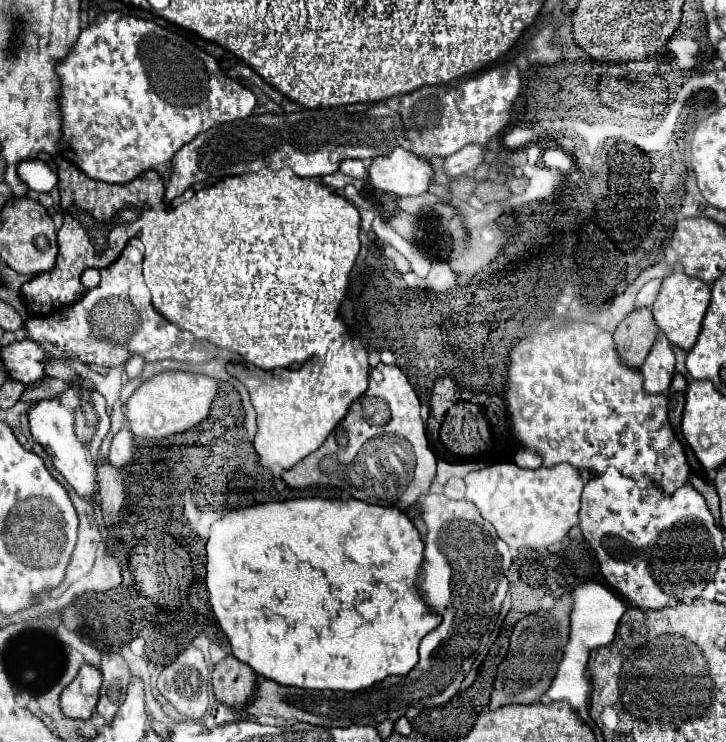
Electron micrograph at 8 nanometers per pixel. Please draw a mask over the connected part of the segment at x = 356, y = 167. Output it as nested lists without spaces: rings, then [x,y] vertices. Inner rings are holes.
[[[344,160],[340,164],[340,172],[352,178],[360,178],[360,180],[366,178],[366,166],[362,160]]]

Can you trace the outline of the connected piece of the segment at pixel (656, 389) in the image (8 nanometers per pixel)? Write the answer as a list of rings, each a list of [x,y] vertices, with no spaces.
[[[660,336],[646,362],[642,364],[642,376],[644,376],[644,392],[646,394],[664,394],[670,386],[670,380],[674,376],[674,354],[672,354],[672,346],[668,344],[666,336]]]

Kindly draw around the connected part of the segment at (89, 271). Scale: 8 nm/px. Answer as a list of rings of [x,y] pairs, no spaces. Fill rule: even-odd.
[[[86,268],[82,274],[80,274],[80,282],[84,288],[96,288],[96,284],[100,282],[100,276],[98,276],[98,270],[96,268]]]

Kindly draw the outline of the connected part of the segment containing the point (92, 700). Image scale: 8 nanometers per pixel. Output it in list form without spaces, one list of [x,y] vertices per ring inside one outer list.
[[[82,664],[78,676],[60,694],[60,708],[66,718],[88,720],[92,718],[100,698],[102,676],[96,666]]]

